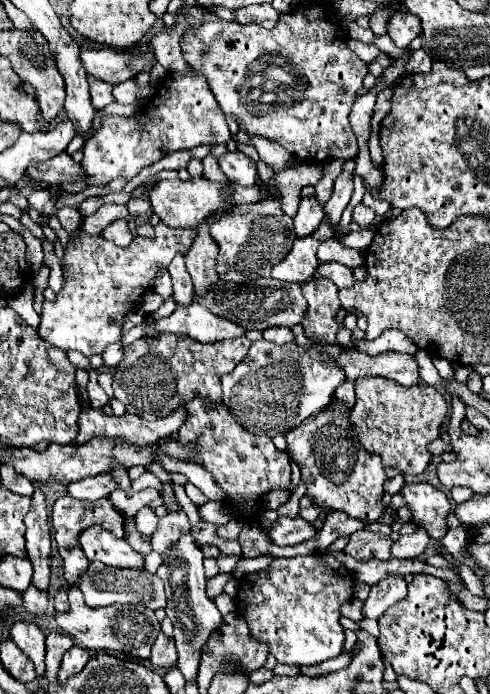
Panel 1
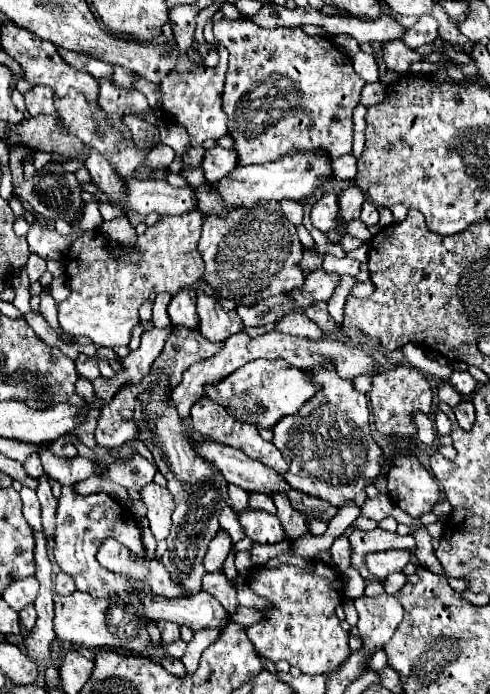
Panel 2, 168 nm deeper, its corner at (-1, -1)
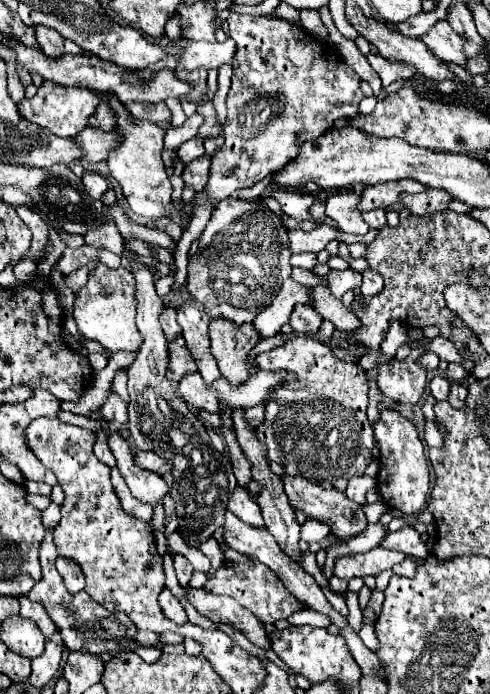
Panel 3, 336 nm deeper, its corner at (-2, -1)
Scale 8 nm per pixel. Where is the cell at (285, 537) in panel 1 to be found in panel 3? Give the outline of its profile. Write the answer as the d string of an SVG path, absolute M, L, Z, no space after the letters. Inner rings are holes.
M236 487L232 497L228 499L228 511L232 511L246 525L252 525L258 529L264 527L264 519L262 519L258 503L242 487Z

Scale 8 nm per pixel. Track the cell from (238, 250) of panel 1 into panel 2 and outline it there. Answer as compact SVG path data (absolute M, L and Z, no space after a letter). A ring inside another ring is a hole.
M259 201L251 207L231 207L225 215L207 215L197 245L205 263L203 279L221 299L251 305L255 299L279 295L303 283L299 261L303 247L295 225L283 215L277 201Z

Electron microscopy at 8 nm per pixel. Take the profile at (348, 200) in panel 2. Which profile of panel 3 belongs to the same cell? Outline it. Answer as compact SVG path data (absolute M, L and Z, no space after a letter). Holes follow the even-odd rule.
M386 181L386 183L378 183L378 185L366 185L360 193L360 203L358 207L362 211L370 211L376 207L396 207L398 203L398 193L408 191L408 193L420 193L426 191L424 185L420 185L418 181Z

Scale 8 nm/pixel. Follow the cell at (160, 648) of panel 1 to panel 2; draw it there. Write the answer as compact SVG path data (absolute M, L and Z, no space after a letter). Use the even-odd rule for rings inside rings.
M161 619L161 621L157 623L157 627L159 627L159 631L161 631L161 639L163 639L167 645L179 639L179 625L177 625L177 623L173 623L173 621L163 621L163 619Z

